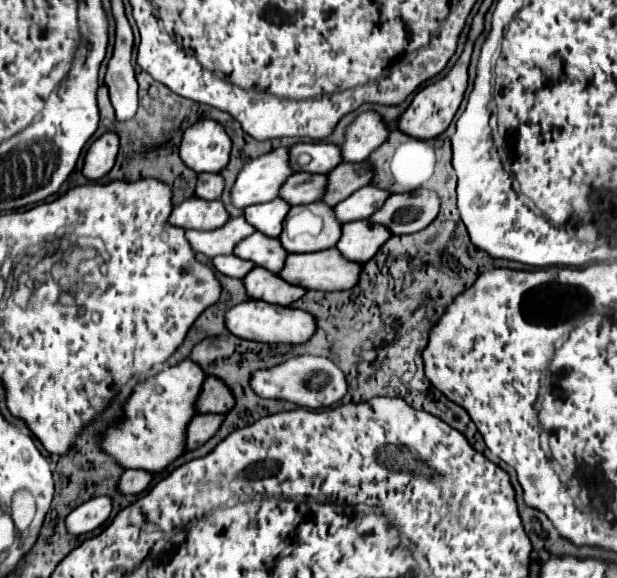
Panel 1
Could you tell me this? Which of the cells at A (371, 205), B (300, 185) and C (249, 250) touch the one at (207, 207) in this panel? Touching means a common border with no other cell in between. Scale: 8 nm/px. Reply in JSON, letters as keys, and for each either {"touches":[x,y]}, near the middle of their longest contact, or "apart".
{"A":"apart","B":"apart","C":"apart"}

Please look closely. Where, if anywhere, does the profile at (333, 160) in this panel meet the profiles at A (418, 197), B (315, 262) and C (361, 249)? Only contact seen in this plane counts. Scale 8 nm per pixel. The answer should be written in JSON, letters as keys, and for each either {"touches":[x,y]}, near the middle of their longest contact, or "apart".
{"A":"apart","B":"apart","C":"apart"}

